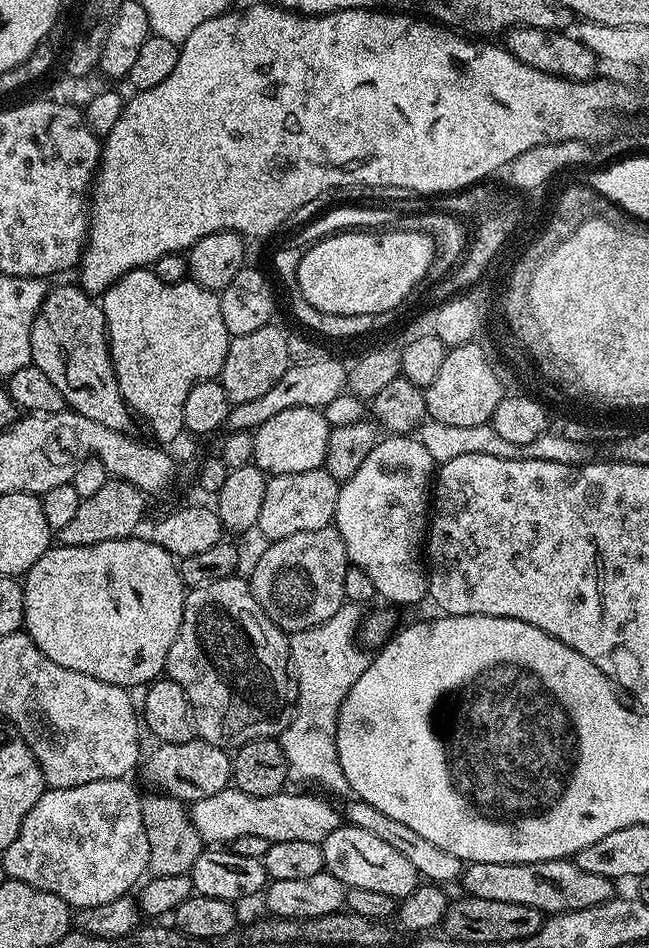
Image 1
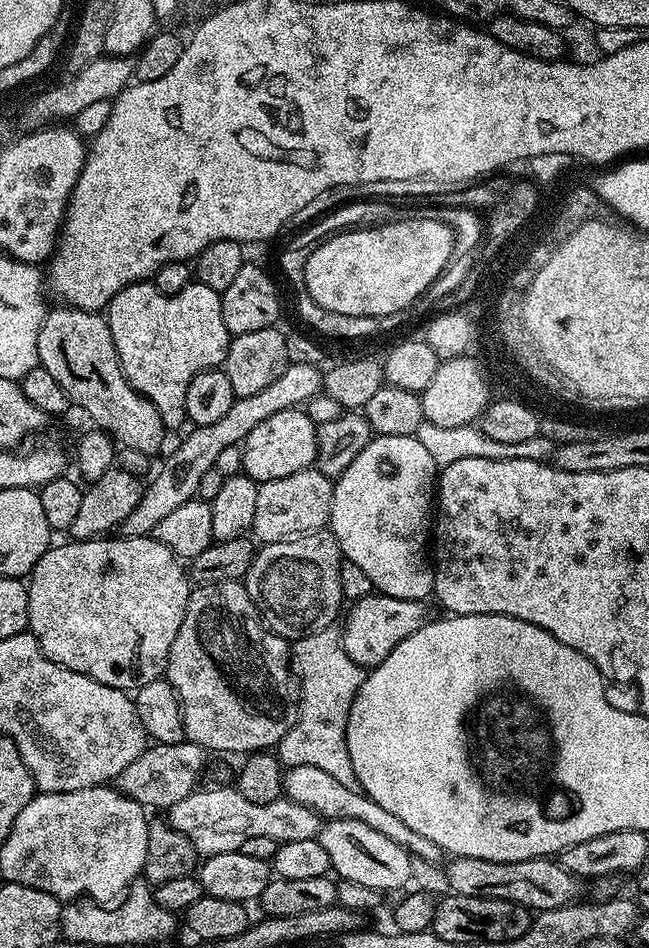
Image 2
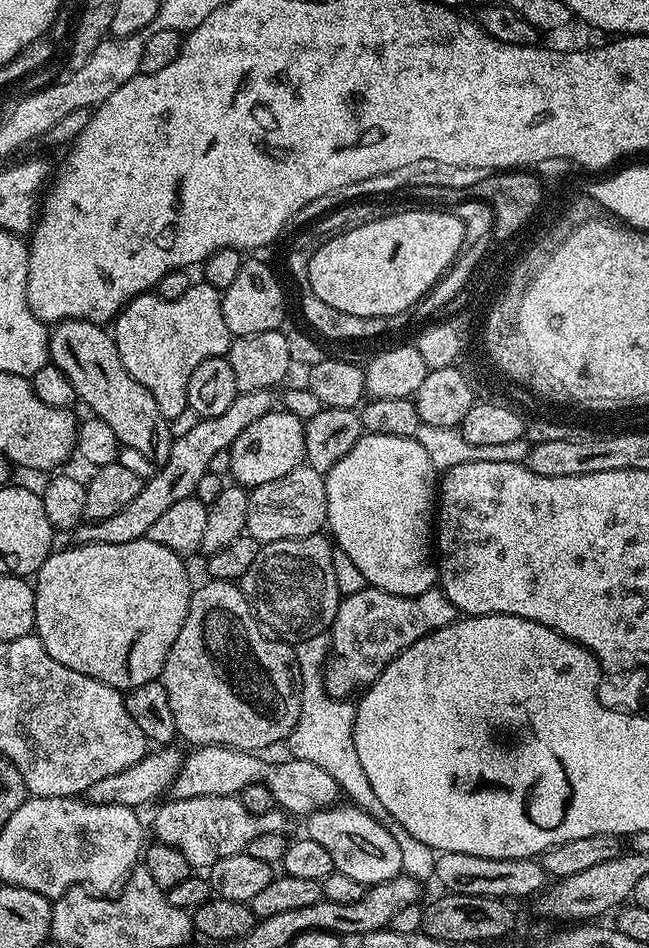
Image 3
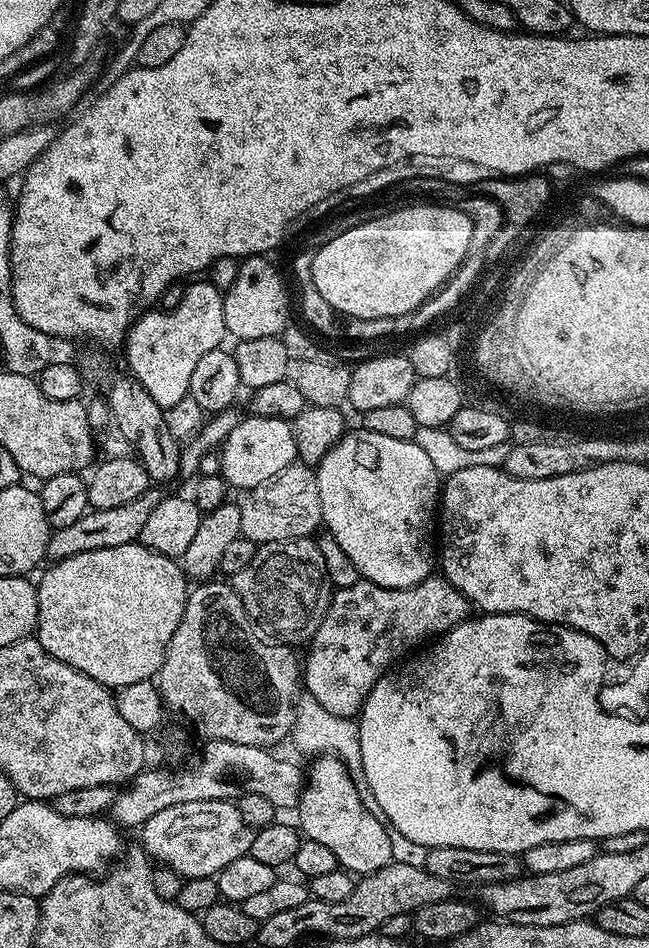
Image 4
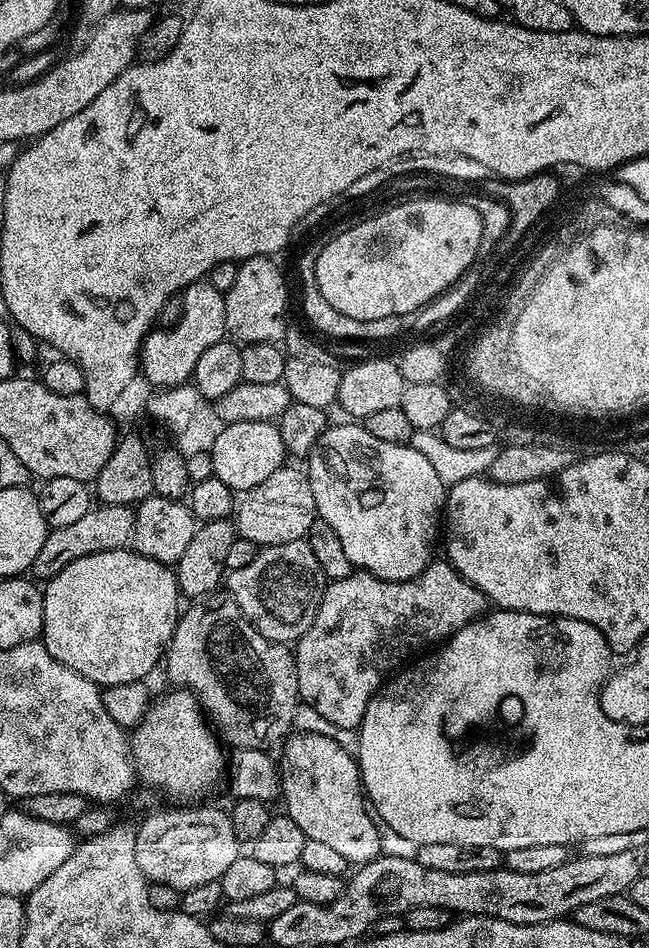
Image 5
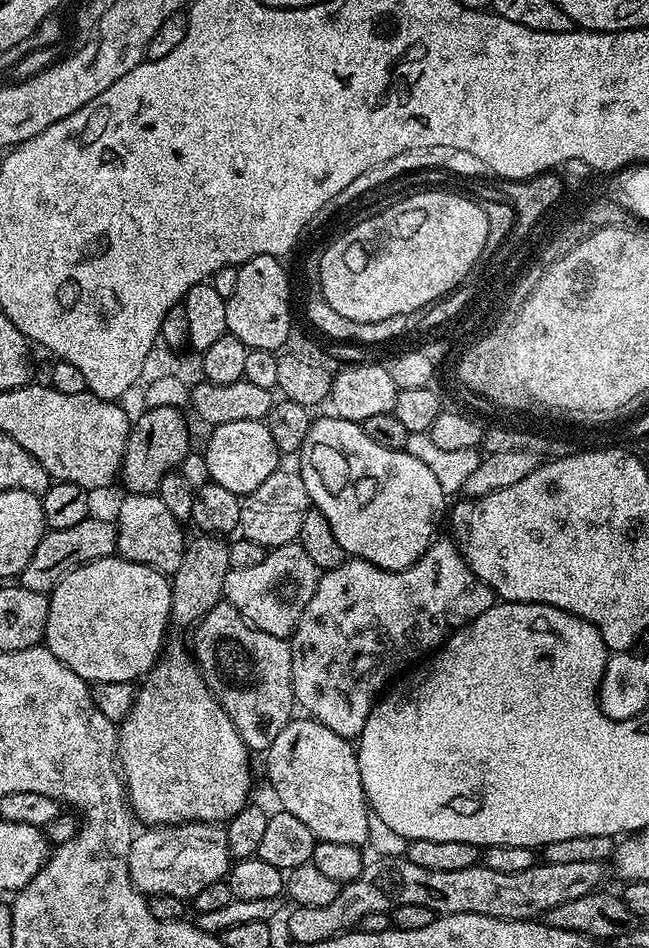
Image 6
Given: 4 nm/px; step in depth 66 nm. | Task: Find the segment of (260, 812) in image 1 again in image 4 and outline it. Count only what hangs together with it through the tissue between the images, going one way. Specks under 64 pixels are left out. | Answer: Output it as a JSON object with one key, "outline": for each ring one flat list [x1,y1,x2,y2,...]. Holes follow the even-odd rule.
{"outline":[[215,800,214,802,178,802,178,806,170,806,167,810,158,810,154,818,147,820,139,829,139,843,157,865,174,870,185,880,190,878,216,877,222,869,230,866,234,858,248,855,254,829,242,822,242,814,238,814,235,803,231,800]]}

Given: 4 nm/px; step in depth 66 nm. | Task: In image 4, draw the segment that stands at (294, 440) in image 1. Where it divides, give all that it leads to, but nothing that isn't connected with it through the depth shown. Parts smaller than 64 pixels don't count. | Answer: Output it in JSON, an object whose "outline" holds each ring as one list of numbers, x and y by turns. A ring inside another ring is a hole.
{"outline":[[245,415,238,422,238,426,230,430,230,434,220,445,218,451,222,462,220,475,232,490,236,488,247,490,254,486,262,486,262,482,274,478,274,474,282,474,282,470,297,463,291,423,273,416]]}

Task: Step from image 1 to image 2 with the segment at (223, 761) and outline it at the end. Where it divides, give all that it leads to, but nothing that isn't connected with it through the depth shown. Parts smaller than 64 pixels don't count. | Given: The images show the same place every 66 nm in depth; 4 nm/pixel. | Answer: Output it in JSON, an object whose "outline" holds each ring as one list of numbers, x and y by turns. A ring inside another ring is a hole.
{"outline":[[181,742,178,744,157,744,145,747,142,754,138,754,138,758,134,758,134,762,130,762,130,766,126,766,126,770,122,770,122,774,118,774,114,781,114,787,118,789,123,796,130,797,134,802,138,802,145,810,152,808,161,808,167,810,174,807,178,802,182,802,182,798,189,796,191,792,197,791,200,775,204,772,204,767,210,759,209,753,202,746,191,742]]}

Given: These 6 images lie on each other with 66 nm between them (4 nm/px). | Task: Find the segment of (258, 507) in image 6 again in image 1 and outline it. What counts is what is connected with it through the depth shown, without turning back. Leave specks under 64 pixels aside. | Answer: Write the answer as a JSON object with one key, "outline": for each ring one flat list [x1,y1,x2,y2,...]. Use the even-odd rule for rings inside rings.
{"outline":[[323,467,302,470,298,474,268,476,266,495,256,527,262,530,269,542,290,538,290,534,302,534,306,530,327,528,336,519,340,486,341,481,335,480]]}

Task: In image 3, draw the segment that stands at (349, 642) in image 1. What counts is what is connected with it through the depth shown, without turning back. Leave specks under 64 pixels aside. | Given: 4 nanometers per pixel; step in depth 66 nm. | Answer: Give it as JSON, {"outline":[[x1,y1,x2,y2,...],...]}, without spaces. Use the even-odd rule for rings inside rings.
{"outline":[[324,634,311,636,299,641,295,645,295,650,298,691,300,693,300,713,298,714,298,722,292,727,292,733,290,733,286,741,286,747,292,751,289,752,291,759,314,762,314,766,322,766,322,770,326,770,326,774,330,774,330,778,334,778,334,782,340,787,341,793,345,797,349,796,352,799,349,801,355,807,373,816,382,826,386,826,386,830,390,830,390,834,396,832,394,842,400,840,400,844,404,844,404,848,412,848,412,856,416,856,416,844,412,844,411,834,388,813,386,806,382,806,382,801,379,800,378,794,374,794,374,786,370,786,370,778,366,778,366,770,362,770,362,766,358,762,358,754,354,746,354,734,352,733,356,725,356,704,351,699,332,696,324,687,323,671,330,659,329,637]]}

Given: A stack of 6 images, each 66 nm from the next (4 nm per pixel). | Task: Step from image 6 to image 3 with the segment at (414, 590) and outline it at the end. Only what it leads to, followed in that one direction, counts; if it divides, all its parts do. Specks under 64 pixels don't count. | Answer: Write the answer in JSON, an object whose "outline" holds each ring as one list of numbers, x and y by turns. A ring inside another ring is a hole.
{"outline":[[366,587,343,597,330,626,330,659,323,671,324,687,332,696,347,697,356,687,378,679,384,667,402,650,426,634,450,626,458,618,456,608,439,590,417,596,399,596]]}

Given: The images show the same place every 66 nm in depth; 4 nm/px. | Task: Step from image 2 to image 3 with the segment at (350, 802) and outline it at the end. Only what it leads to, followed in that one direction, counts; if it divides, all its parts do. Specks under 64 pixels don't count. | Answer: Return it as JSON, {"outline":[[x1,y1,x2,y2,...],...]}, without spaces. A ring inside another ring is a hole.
{"outline":[[201,744,193,747,192,752,180,761,180,769,170,789,173,800,182,798,206,798,207,796,235,796,251,784,261,784,274,794,277,805,287,812,289,817,307,818,321,808,330,808,341,799,340,787,322,770,322,766,314,766,314,762,302,762,285,758,281,764,271,764,263,760,263,755,254,752,243,752,237,748]]}

